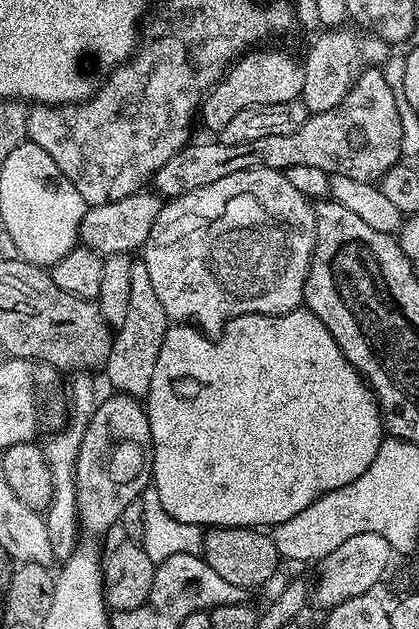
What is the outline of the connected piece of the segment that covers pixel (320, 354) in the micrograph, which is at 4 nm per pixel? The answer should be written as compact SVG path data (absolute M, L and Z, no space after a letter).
M301 307L289 313L280 313L277 317L261 313L247 313L234 318L224 326L224 332L218 339L200 332L194 325L187 323L169 324L166 339L162 339L162 351L158 351L158 363L154 367L154 379L150 379L150 391L146 398L150 435L152 436L152 480L158 496L162 499L162 507L167 514L178 519L179 523L194 524L201 527L275 527L278 523L286 523L286 519L298 515L310 503L322 499L330 491L338 491L338 487L346 487L346 483L354 483L370 463L374 463L374 455L378 455L378 447L386 436L386 430L380 416L380 405L376 396L364 382L360 372L342 355L338 343L326 331L322 319Z

